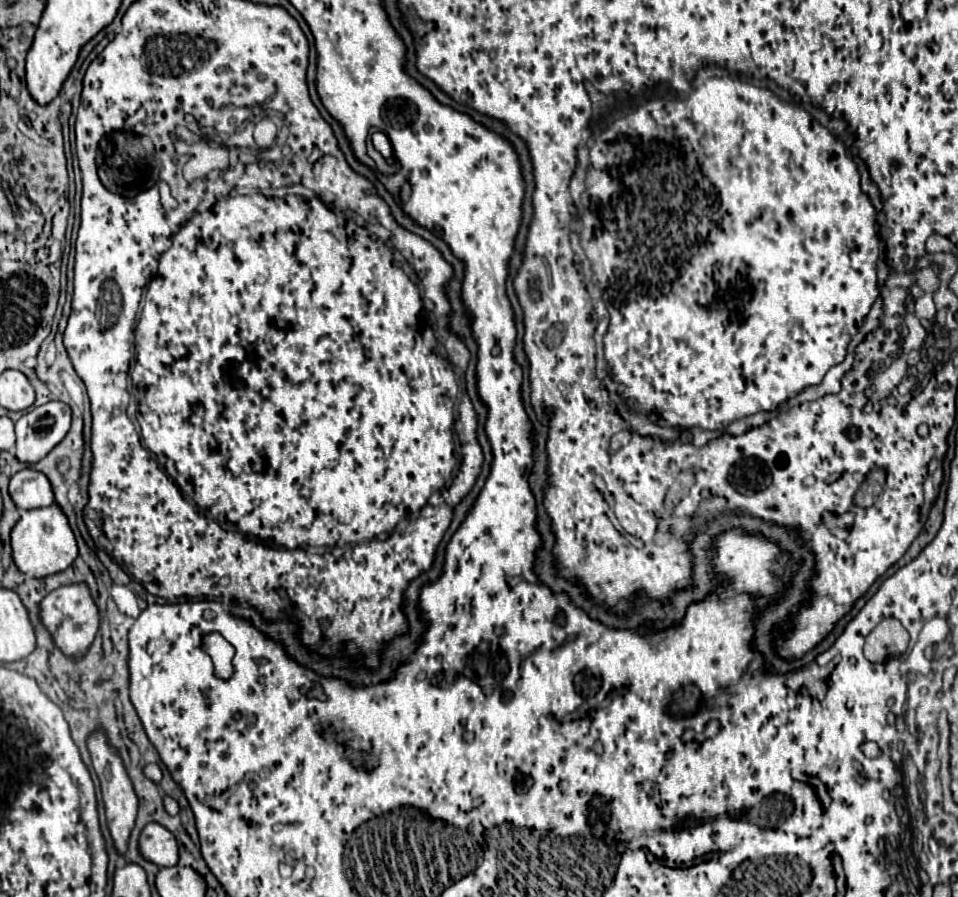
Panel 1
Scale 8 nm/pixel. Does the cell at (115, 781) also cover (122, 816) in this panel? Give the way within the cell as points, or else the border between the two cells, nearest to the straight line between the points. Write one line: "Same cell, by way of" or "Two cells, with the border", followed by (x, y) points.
Same cell, by way of (111, 806)

